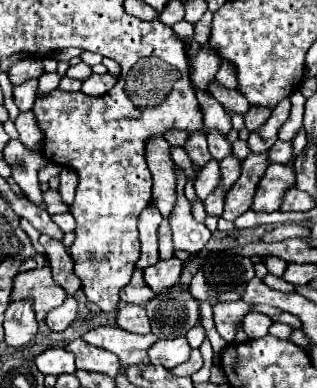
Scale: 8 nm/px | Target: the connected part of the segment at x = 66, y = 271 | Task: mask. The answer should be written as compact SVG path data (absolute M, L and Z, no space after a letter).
M40 236L40 244L46 250L46 258L52 268L54 280L68 292L68 296L72 296L80 288L80 278L72 274L72 256L66 252L62 242L56 242L56 238Z

